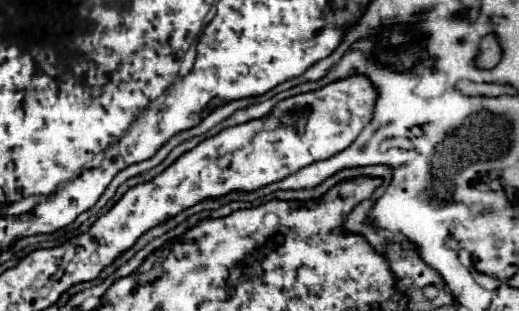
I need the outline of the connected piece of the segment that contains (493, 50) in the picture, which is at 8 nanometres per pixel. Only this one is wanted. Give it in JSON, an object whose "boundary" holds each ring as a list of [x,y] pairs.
{"boundary":[[[486,36],[486,38],[482,38],[480,52],[474,58],[474,64],[478,68],[488,70],[488,68],[494,68],[500,62],[500,56],[502,56],[502,50],[500,50],[500,46],[496,42],[496,36]]]}

